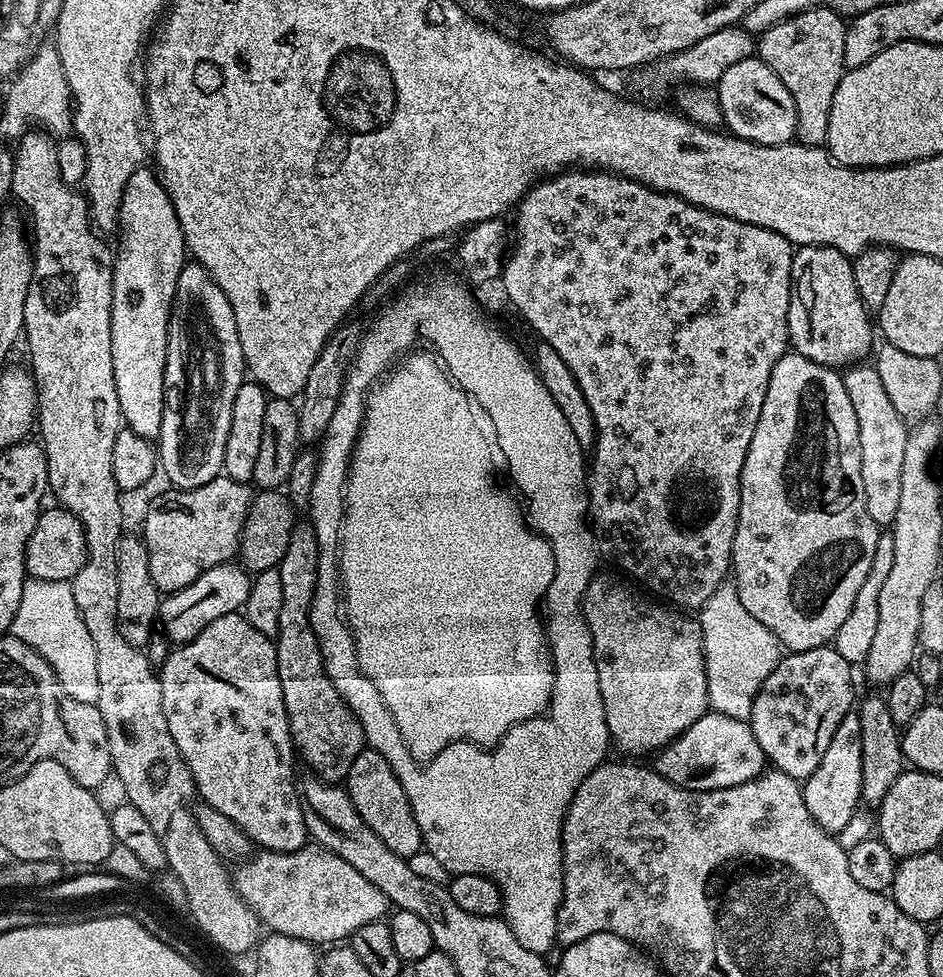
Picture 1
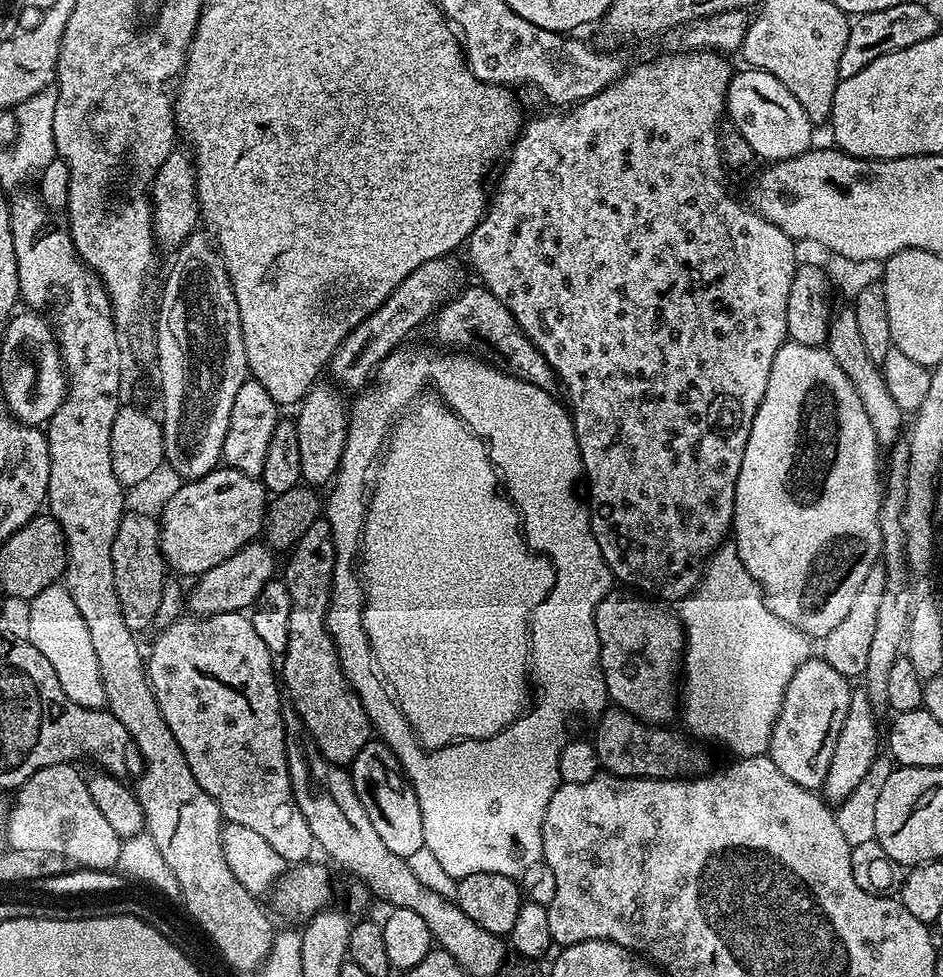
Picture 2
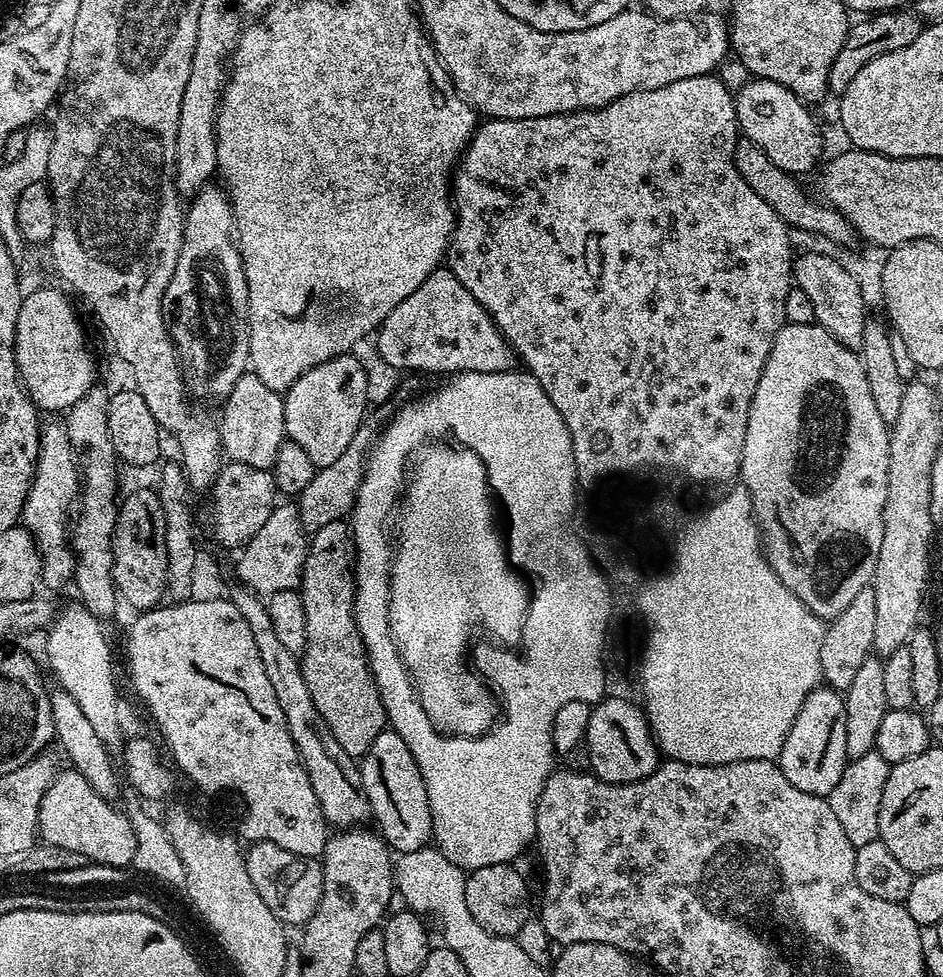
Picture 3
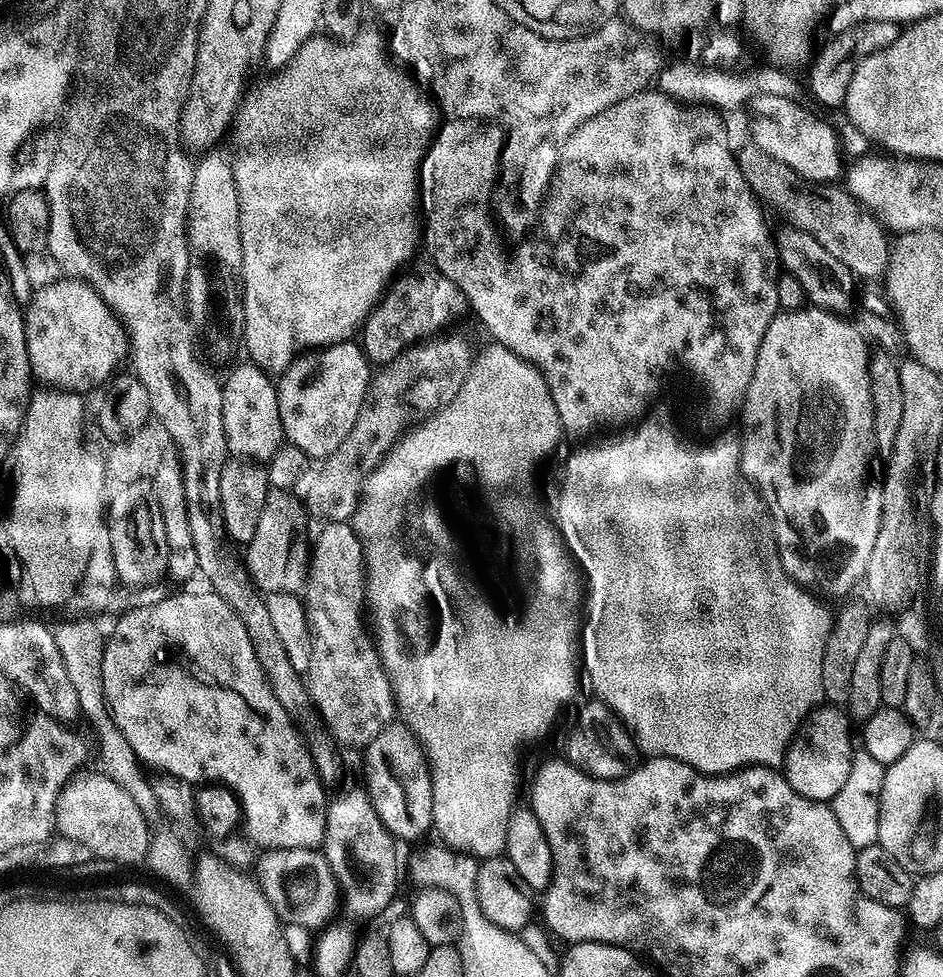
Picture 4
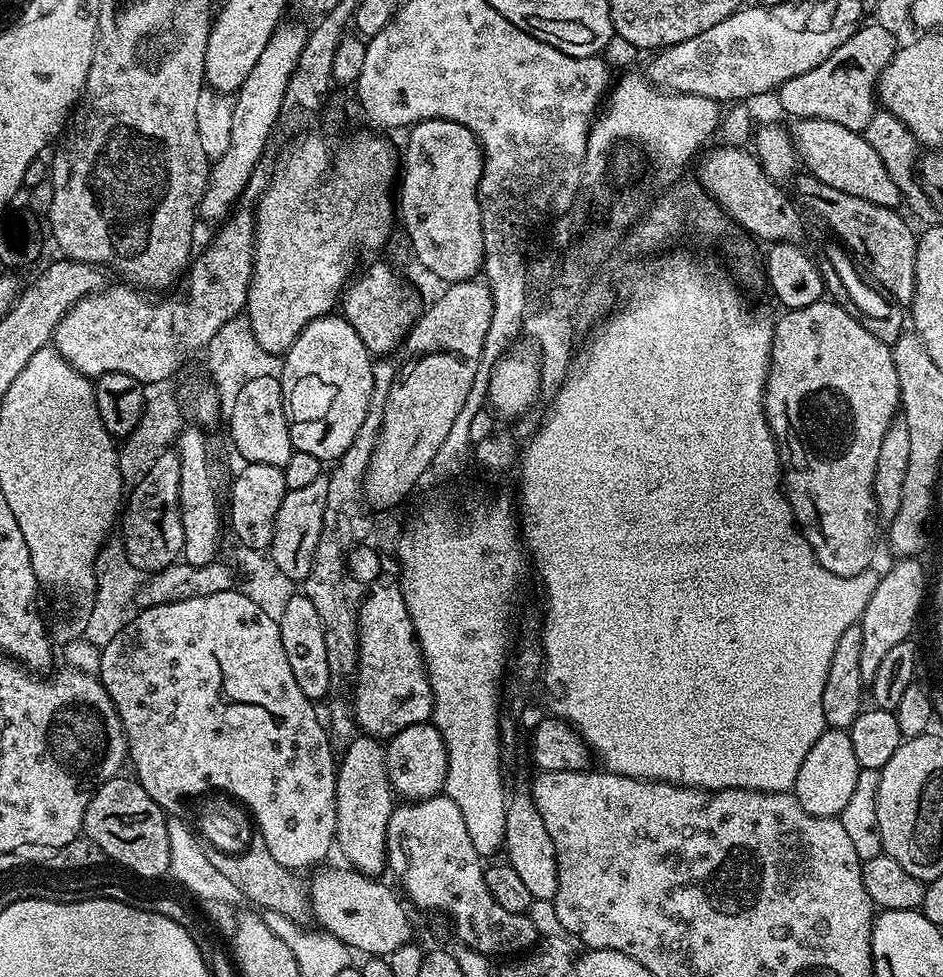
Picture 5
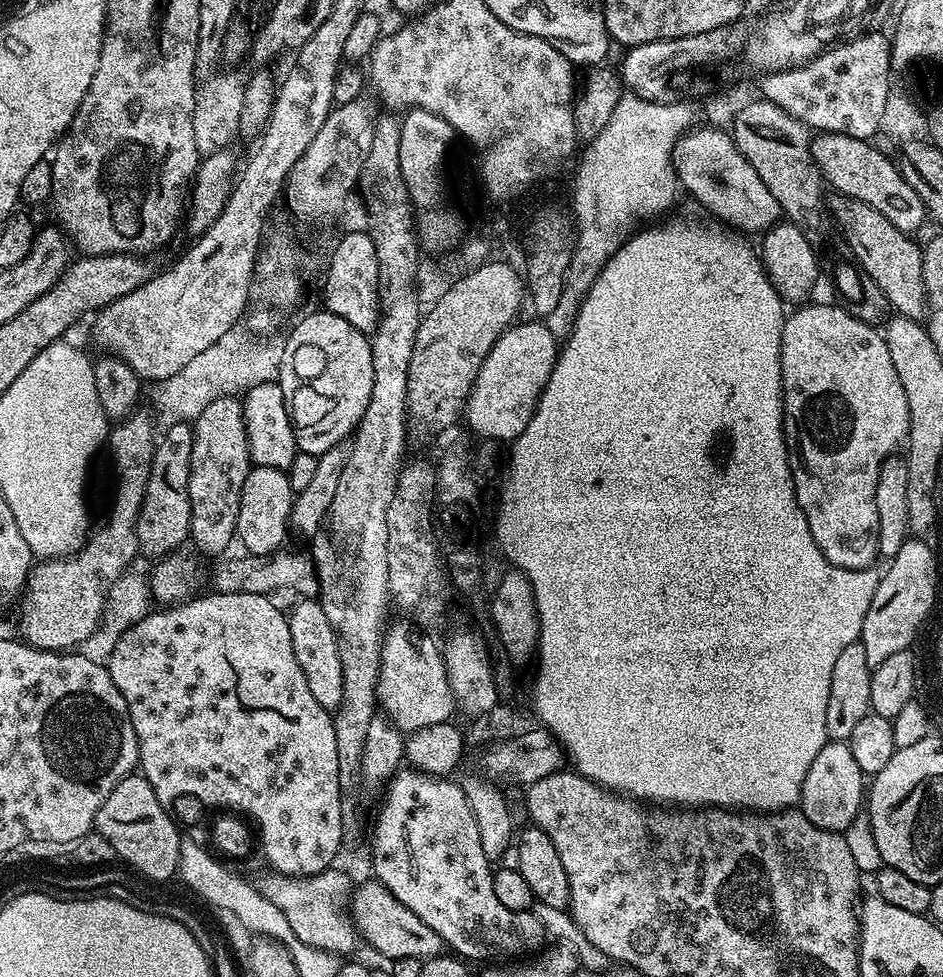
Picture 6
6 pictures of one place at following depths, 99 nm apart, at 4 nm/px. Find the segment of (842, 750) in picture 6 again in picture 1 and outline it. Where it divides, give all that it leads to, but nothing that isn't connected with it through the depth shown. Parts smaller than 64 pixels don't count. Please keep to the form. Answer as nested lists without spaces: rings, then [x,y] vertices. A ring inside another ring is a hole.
[[[835,646],[794,652],[776,663],[754,698],[750,717],[754,738],[775,771],[803,782],[818,770],[818,762],[822,762],[822,754],[826,754],[838,722],[853,711],[852,672],[853,665],[838,654]]]

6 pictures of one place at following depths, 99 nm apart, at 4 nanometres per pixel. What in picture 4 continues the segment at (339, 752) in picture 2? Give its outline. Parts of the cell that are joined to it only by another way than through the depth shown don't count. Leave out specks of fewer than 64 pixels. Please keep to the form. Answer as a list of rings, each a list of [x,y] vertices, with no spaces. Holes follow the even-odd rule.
[[[328,522],[323,525],[324,529],[320,533],[315,533],[314,543],[311,545],[312,559],[308,561],[308,582],[302,589],[302,599],[308,609],[308,624],[312,627],[312,657],[310,666],[312,667],[310,675],[307,677],[308,692],[312,696],[312,703],[322,721],[323,727],[327,729],[337,745],[348,748],[357,748],[363,750],[387,724],[393,723],[398,709],[395,699],[392,695],[392,683],[388,680],[388,674],[384,670],[384,663],[380,660],[380,652],[376,648],[376,641],[373,633],[364,625],[364,616],[366,620],[366,553],[364,545],[361,544],[359,536],[348,522]]]

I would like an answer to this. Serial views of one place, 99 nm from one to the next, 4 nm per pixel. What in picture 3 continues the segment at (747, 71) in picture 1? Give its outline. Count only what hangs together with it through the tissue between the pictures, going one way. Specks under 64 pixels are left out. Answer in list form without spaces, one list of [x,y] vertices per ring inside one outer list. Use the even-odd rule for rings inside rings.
[[[752,78],[741,86],[734,99],[739,131],[756,143],[764,151],[766,158],[774,162],[774,166],[784,172],[801,174],[800,172],[810,171],[812,167],[815,169],[821,163],[823,142],[809,105],[786,90],[786,86]]]

